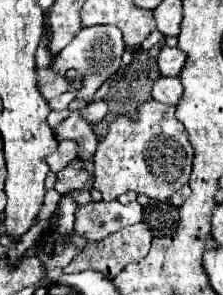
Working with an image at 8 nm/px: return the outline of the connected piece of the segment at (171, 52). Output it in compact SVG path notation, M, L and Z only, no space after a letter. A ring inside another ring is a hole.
M162 47L158 55L158 67L164 77L178 77L184 67L186 55L178 47Z

